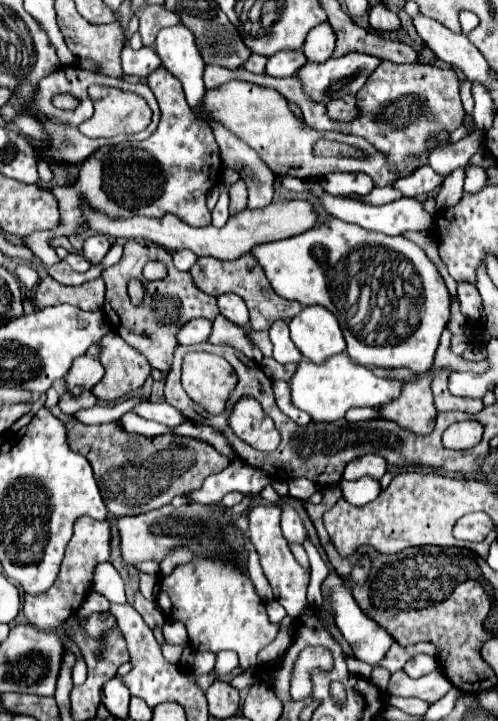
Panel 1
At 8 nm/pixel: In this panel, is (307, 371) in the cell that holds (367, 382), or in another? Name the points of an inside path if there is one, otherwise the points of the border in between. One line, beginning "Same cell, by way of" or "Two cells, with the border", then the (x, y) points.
Same cell, by way of (325, 389)

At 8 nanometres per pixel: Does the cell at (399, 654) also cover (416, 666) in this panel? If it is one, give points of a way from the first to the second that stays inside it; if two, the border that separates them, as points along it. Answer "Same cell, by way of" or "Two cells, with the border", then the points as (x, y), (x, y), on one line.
Two cells, with the border (403, 670), (404, 664), (406, 664), (406, 662), (413, 655), (424, 653), (436, 656)

